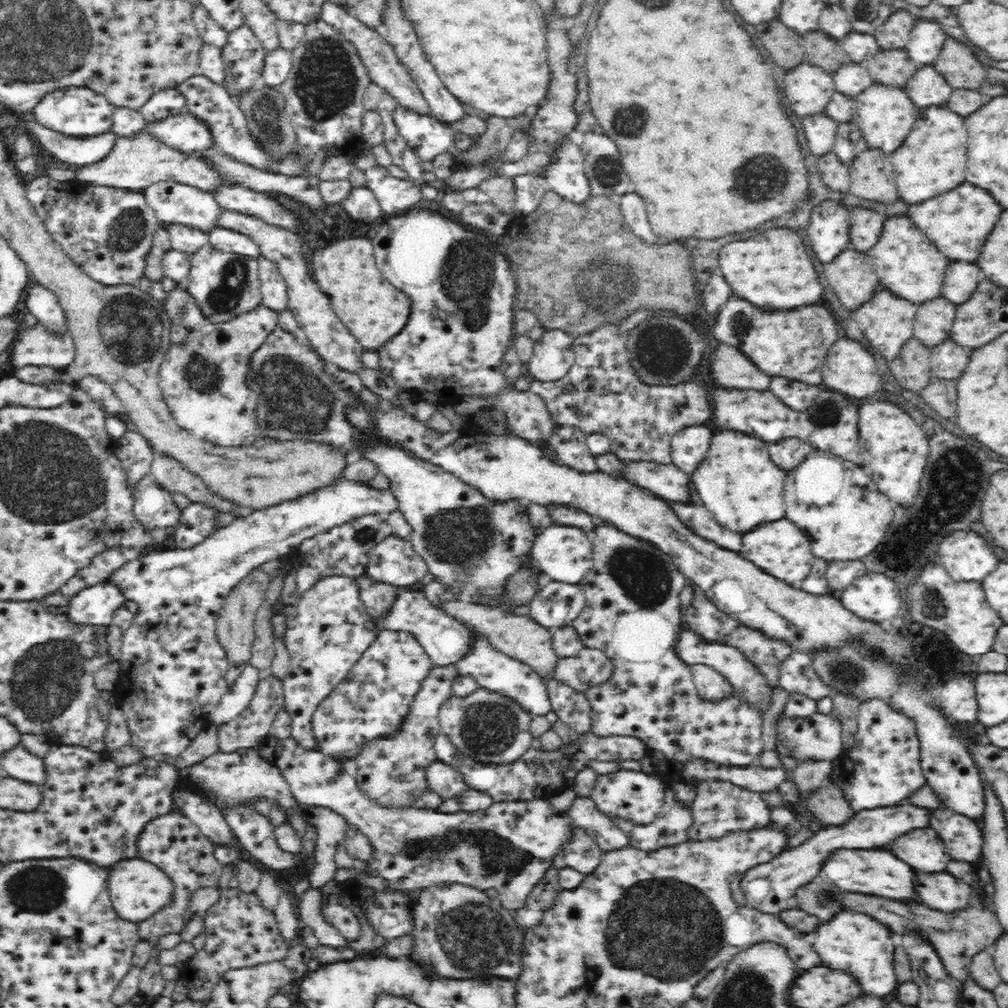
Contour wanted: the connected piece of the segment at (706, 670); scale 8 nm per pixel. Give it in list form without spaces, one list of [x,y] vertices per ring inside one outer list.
[[[704,664],[692,665],[691,675],[697,693],[702,700],[717,704],[720,701],[727,700],[733,694],[731,684],[727,682],[724,675],[712,667]]]

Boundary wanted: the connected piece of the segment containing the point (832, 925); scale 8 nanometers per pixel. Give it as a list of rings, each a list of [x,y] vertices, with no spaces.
[[[842,910],[828,919],[828,922],[821,923],[810,937],[826,966],[856,972],[856,976],[860,976],[860,984],[868,988],[864,992],[880,997],[891,997],[896,992],[898,982],[894,969],[892,933],[879,920],[864,912]]]

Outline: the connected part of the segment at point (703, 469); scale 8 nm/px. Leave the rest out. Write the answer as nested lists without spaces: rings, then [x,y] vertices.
[[[722,430],[712,438],[708,456],[700,468],[691,472],[698,503],[706,506],[722,527],[745,533],[762,522],[784,516],[784,470],[780,470],[768,454],[768,444],[744,432]]]

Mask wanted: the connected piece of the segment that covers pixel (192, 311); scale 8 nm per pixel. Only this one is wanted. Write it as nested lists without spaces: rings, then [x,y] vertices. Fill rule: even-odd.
[[[177,287],[167,293],[163,304],[170,323],[178,323],[193,330],[206,322],[202,311],[193,303],[193,298],[184,288]]]

